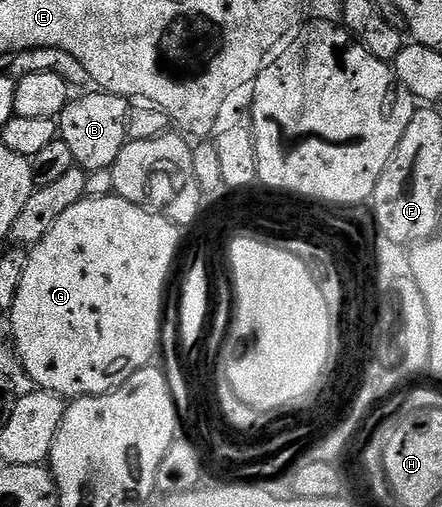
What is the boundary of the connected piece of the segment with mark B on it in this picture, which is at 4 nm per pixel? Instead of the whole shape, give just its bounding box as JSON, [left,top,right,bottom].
[57,90,133,173]

